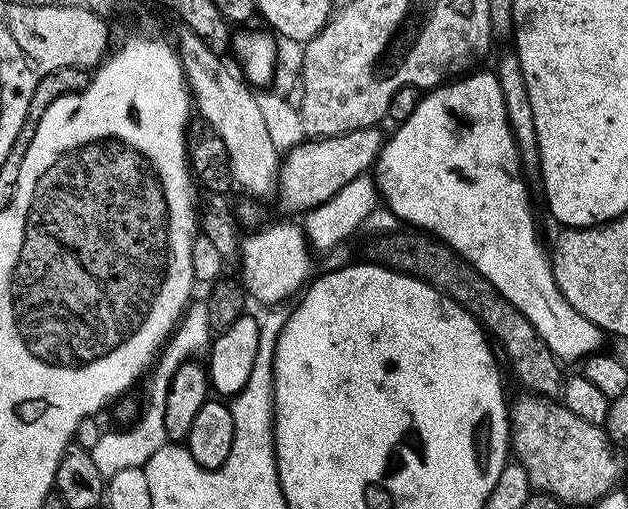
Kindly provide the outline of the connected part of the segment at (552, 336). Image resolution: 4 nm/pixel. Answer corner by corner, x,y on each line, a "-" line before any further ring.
480,70
429,90
421,98
418,109
410,113
408,122
399,124
396,132
387,136
374,168
379,198
401,224
439,239
461,259
475,261
477,273
486,277
492,288
534,325
557,360
565,364
575,359
583,361
603,348
600,346
606,340
605,332
586,321
586,317
562,297
554,281
549,248
536,236
536,219
528,196
530,183
522,174
520,154
506,117
506,101
502,101
502,85
498,85
498,77
491,70

